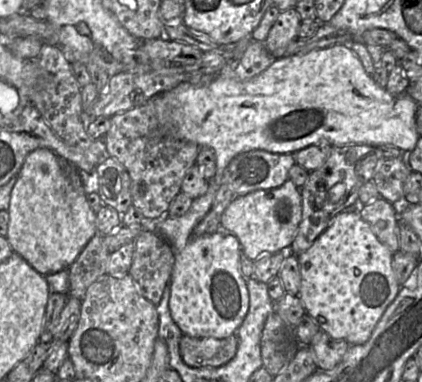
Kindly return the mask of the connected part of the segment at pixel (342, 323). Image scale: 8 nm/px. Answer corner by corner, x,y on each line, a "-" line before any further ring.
358,211
339,213
313,245
298,256
301,272
299,298
306,313
315,320
320,330
334,339
344,340
349,345
364,344
401,287
392,268
392,258
393,253
378,240

